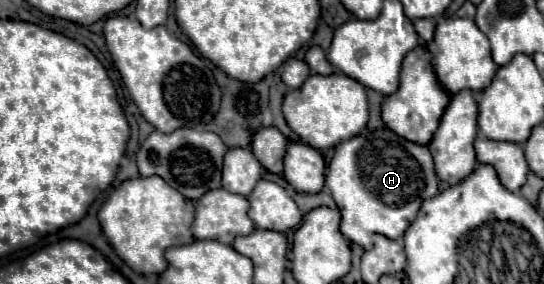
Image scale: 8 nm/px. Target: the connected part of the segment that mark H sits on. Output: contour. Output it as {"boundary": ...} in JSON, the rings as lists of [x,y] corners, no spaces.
{"boundary":[[[365,129],[353,139],[339,143],[335,147],[333,161],[329,163],[325,185],[331,189],[331,195],[341,211],[341,233],[349,241],[361,245],[363,249],[373,247],[373,235],[377,233],[389,239],[399,239],[417,217],[423,197],[433,197],[439,191],[439,179],[433,171],[433,159],[429,149],[417,143],[409,143],[407,139],[401,139],[389,129],[377,129],[377,131]]]}

